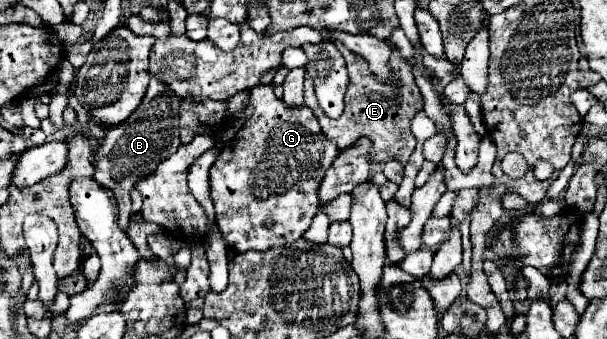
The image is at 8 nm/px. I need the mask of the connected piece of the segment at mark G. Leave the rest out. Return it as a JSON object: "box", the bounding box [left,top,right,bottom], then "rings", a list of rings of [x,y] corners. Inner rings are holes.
{"box":[210,83,340,251],"rings":[[[272,83],[254,85],[250,89],[250,105],[254,107],[252,117],[236,133],[236,139],[224,145],[210,169],[210,197],[216,209],[216,223],[232,251],[268,251],[268,247],[284,247],[300,239],[320,207],[318,189],[324,173],[340,153],[336,143],[330,143],[320,131],[312,109],[308,105],[288,107],[274,95]]]}

